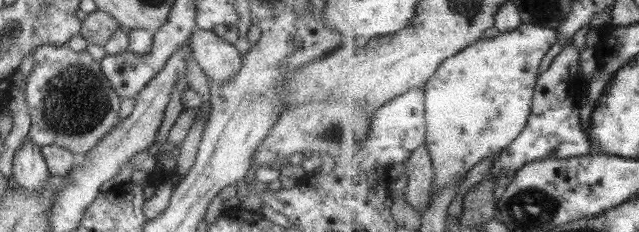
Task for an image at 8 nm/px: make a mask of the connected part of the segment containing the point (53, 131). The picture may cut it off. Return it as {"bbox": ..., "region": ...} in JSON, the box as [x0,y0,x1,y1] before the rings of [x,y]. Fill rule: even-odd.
{"bbox":[23,44,121,156],"region":[[[42,44],[33,50],[33,68],[23,90],[31,119],[28,139],[38,147],[57,145],[81,156],[96,145],[121,119],[118,107],[121,97],[111,88],[104,77],[100,64],[83,51],[70,50],[68,45]]]}

